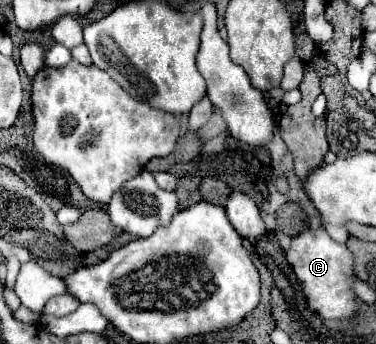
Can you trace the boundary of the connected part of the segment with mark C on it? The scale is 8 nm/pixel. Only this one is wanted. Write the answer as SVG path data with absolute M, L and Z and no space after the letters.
M306 230L292 240L290 250L286 252L288 262L294 268L296 278L302 284L308 306L318 312L322 318L350 318L356 312L356 294L350 284L352 254L344 244L334 242L326 230Z

